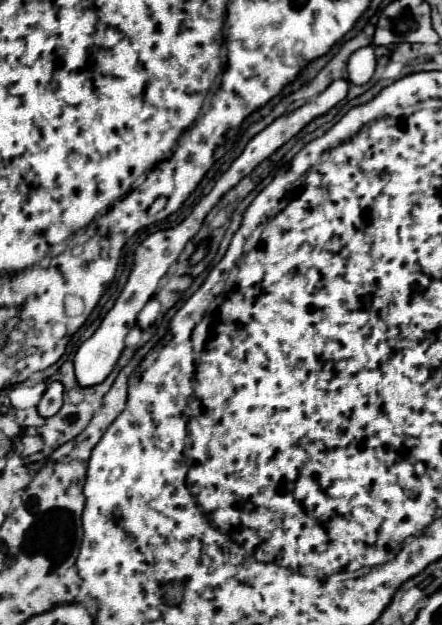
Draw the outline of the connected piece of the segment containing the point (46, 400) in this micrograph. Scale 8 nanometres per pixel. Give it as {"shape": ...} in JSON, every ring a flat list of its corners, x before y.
{"shape":[[53,382,53,384,47,386,41,402,37,404,37,412,39,412,39,416,49,418,49,416,59,412,61,404,63,404,63,384,61,382]]}

